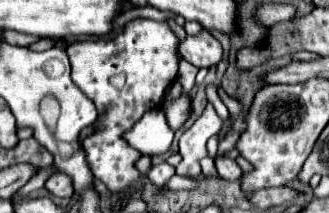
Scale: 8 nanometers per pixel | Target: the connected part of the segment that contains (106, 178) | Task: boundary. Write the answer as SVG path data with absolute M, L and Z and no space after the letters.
M148 18L130 20L112 40L78 42L68 46L74 84L98 108L94 132L82 142L86 148L86 160L94 176L102 180L110 192L120 194L142 182L142 174L136 168L136 160L142 154L134 152L134 148L122 140L122 132L128 132L134 122L142 118L142 112L162 106L166 88L170 88L178 74L176 46L178 38L168 24Z

